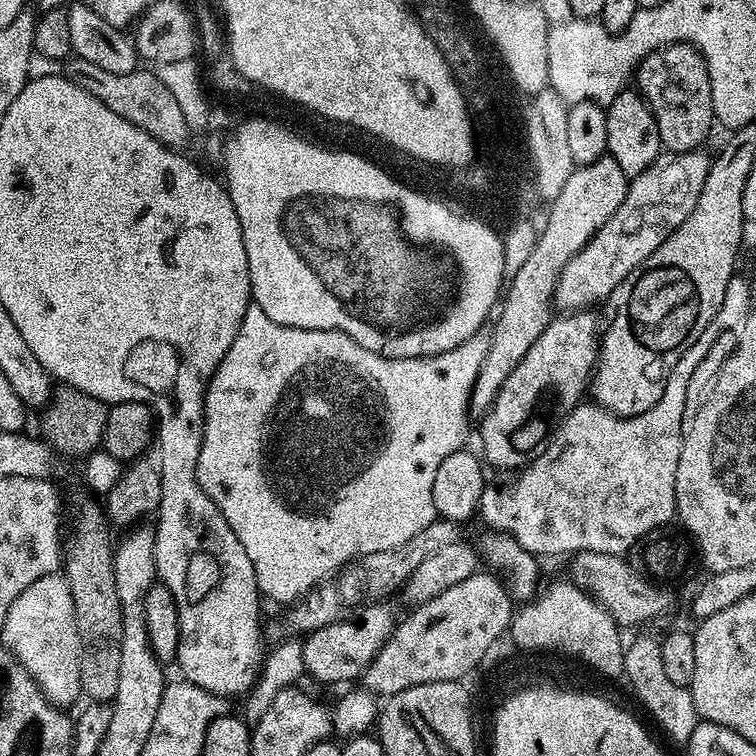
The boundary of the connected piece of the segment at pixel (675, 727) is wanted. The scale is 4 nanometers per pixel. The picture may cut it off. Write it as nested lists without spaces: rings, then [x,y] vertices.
[[[638,636],[627,643],[624,651],[624,678],[655,722],[680,744],[687,743],[694,726],[700,721],[692,691],[689,687],[675,685],[667,677],[663,669],[661,646],[656,638]]]

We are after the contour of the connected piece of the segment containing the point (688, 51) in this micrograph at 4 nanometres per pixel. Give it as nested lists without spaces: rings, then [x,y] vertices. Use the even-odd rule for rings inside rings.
[[[667,44],[664,48],[654,49],[637,67],[634,84],[639,94],[650,106],[654,122],[658,122],[661,145],[670,152],[694,152],[705,147],[704,139],[712,132],[714,119],[711,104],[710,74],[704,56],[690,44]]]

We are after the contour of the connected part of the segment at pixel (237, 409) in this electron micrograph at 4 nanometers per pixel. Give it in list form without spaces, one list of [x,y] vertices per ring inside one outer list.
[[[255,302],[249,303],[242,326],[234,338],[234,346],[226,350],[226,358],[222,358],[218,370],[210,378],[204,395],[204,437],[198,454],[196,477],[202,490],[206,490],[208,497],[218,506],[222,518],[226,518],[230,530],[234,530],[234,538],[242,542],[242,550],[246,550],[246,558],[250,558],[254,566],[258,586],[267,599],[269,596],[283,606],[291,605],[356,557],[402,546],[402,542],[414,538],[414,534],[422,534],[426,526],[437,523],[434,473],[443,459],[465,447],[474,382],[488,353],[488,340],[482,337],[480,334],[471,336],[466,342],[454,346],[454,350],[433,356],[386,358],[374,354],[374,350],[366,350],[366,346],[360,346],[354,338],[338,330],[302,330],[282,326],[274,322],[274,318],[266,318]]]

